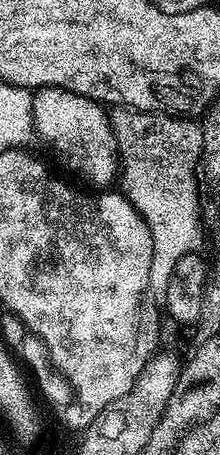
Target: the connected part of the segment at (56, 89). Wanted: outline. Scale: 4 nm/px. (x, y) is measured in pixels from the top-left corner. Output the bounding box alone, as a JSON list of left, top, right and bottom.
[32,86,122,188]

